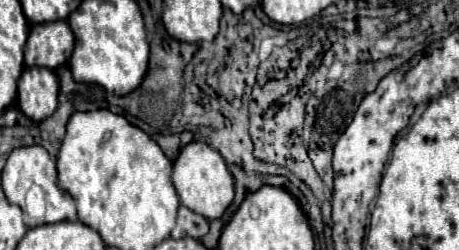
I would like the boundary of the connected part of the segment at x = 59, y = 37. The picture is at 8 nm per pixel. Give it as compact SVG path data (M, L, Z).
M56 20L48 24L36 24L30 30L28 44L24 46L24 64L56 70L64 66L72 54L74 36L68 22Z

